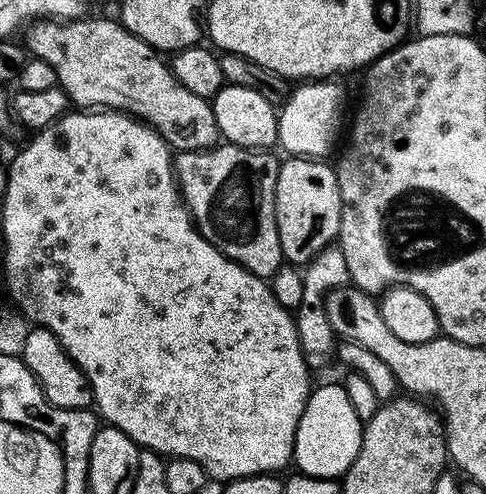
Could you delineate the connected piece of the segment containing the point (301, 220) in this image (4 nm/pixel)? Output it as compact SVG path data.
M286 156L279 164L275 183L275 223L279 227L281 256L288 264L304 267L323 247L334 244L341 231L341 192L336 168L328 160L315 157Z

